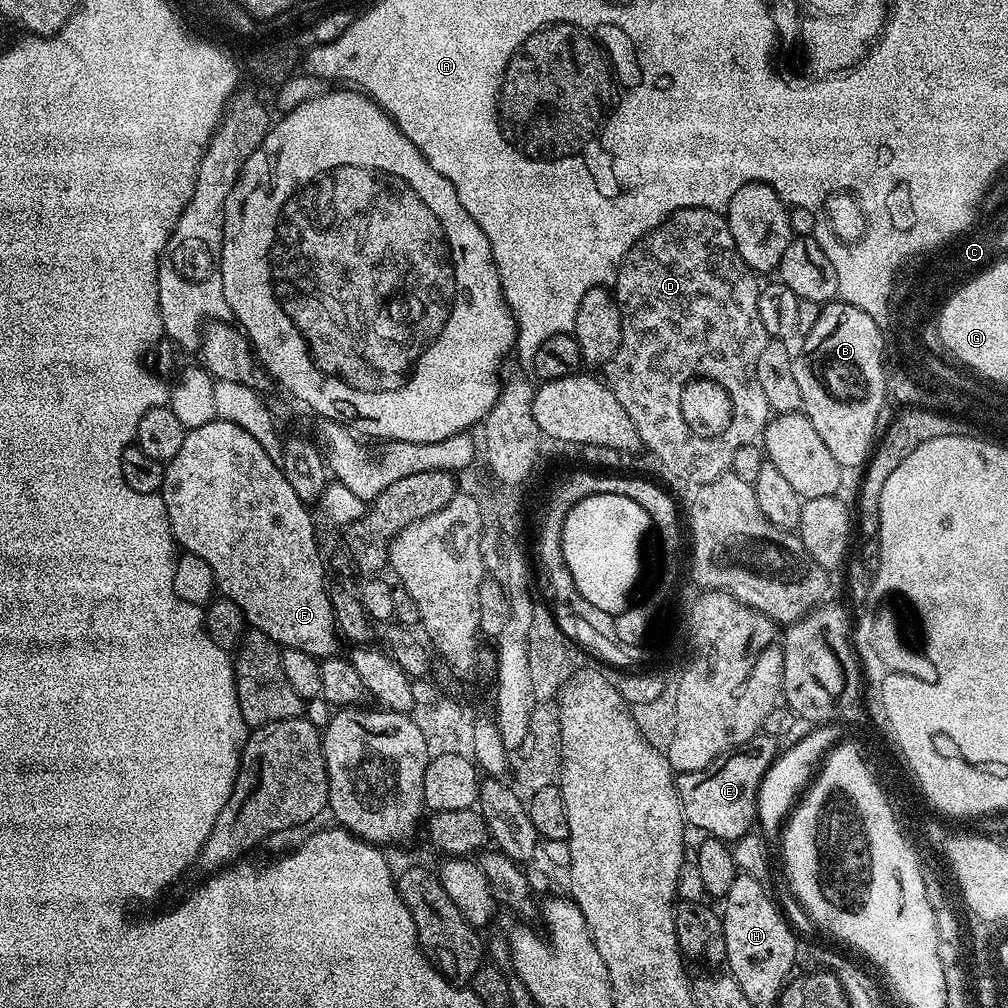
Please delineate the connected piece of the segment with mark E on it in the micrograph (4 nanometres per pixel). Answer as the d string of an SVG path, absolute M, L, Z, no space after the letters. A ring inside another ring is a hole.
M758 735L742 747L718 757L710 766L693 772L682 772L675 777L676 793L689 825L701 828L704 834L717 840L735 842L757 823L756 799L760 784L778 755L777 737Z

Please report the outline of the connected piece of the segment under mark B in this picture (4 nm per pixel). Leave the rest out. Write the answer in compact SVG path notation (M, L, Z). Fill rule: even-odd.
M831 302L821 307L818 322L814 322L810 331L803 333L802 339L804 345L801 346L800 353L795 353L792 369L794 382L798 382L798 391L802 394L800 407L804 415L810 418L810 422L814 422L814 430L818 430L822 442L826 442L830 454L834 454L841 468L867 465L878 436L876 423L880 420L884 399L888 400L890 396L884 368L884 332L881 325L874 318L870 318L870 314L858 310L858 306Z

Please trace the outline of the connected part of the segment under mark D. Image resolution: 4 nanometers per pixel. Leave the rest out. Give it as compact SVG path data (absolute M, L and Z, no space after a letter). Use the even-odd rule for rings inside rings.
M683 208L670 213L653 232L647 232L631 248L616 270L614 299L622 314L622 342L618 346L618 354L614 354L614 358L606 365L607 386L614 398L622 402L626 414L630 414L640 435L641 445L652 451L653 458L670 475L677 476L680 480L689 480L692 486L714 482L714 478L729 471L734 450L738 450L738 446L757 443L763 437L764 428L770 419L766 394L762 394L762 386L758 383L758 358L762 358L762 350L766 350L770 337L758 314L758 294L762 284L756 280L759 280L757 273L746 266L746 262L742 262L742 254L738 254L738 246L734 246L734 234L730 234L727 219L720 212L711 212L705 208Z

